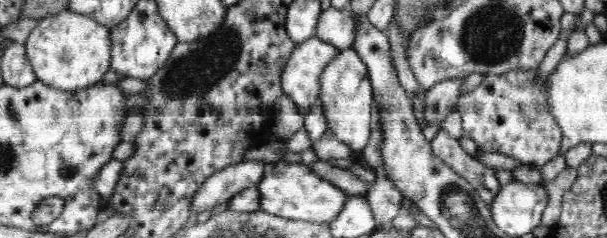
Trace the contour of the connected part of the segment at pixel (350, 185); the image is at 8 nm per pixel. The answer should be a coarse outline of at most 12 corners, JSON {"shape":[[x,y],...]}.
{"shape":[[328,161],[308,166],[349,196],[366,196],[371,185]]}

